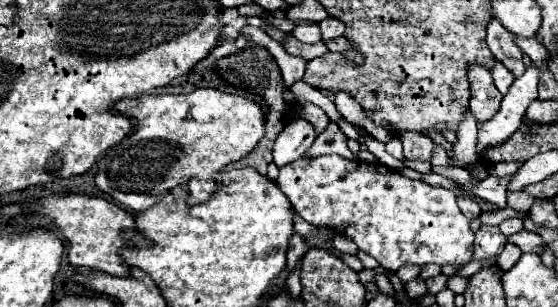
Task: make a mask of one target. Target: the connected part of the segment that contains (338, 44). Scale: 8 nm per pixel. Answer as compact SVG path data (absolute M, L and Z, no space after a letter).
M335 37L335 39L327 41L325 45L327 45L327 49L329 49L329 51L345 53L345 55L347 55L351 61L355 61L355 63L361 63L361 61L363 61L363 57L361 57L357 51L353 51L353 49L349 47L349 41L345 41L345 37Z

